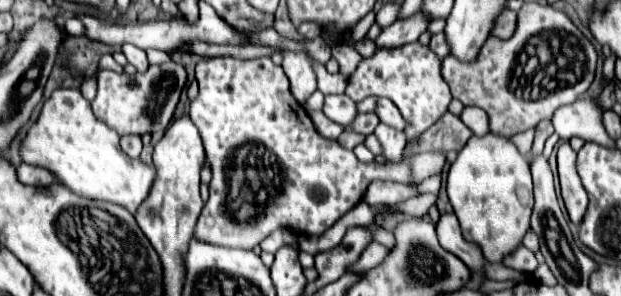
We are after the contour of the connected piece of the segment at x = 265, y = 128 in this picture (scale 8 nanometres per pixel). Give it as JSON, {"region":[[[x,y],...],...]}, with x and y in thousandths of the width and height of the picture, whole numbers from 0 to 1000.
{"region":[[[325,196],[316,216],[316,270],[322,318],[306,351],[306,399],[322,439],[332,534],[341,554],[341,615],[338,669],[312,770],[312,804],[332,824],[406,845],[432,791],[454,764],[496,797],[515,797],[586,669],[586,649],[599,608],[631,608],[673,628],[683,601],[712,581],[718,547],[718,520],[686,514],[667,527],[660,547],[583,554],[567,507],[557,507],[541,473],[528,473],[509,446],[499,392],[470,324],[457,236],[435,196]]]}

